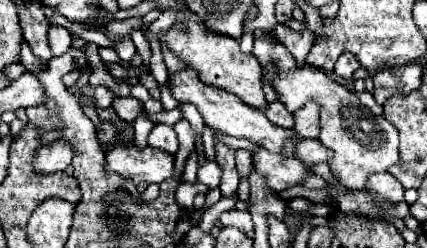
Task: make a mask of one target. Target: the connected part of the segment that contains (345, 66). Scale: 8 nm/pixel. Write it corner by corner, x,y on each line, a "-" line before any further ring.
344,53
338,61
336,61
336,67
334,67
334,73
342,79
352,79
354,71
360,69
360,63
356,61
356,57
352,53

